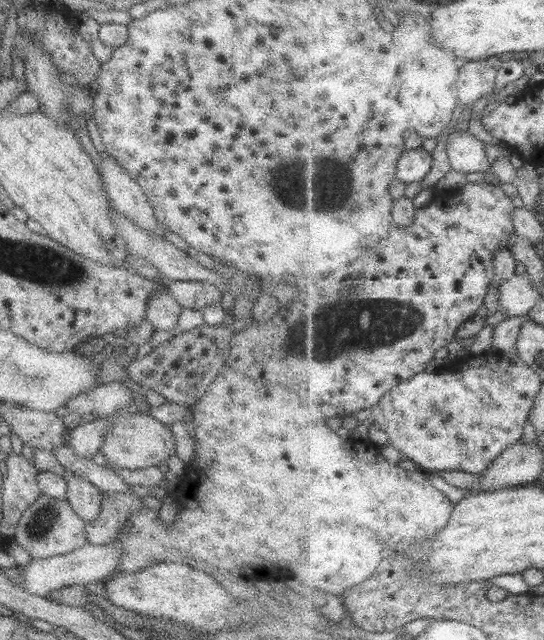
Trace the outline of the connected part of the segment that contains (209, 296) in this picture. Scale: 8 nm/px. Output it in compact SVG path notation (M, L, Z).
M175 280L167 284L167 290L181 308L202 311L207 304L218 304L222 285L193 280Z

